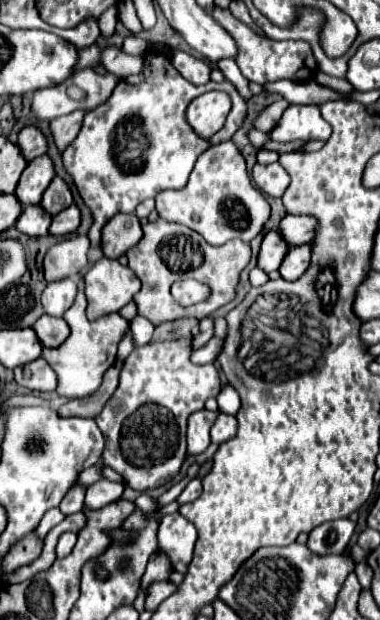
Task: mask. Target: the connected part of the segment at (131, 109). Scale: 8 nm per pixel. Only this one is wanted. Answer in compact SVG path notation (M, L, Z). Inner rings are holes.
M150 51L144 61L144 71L138 75L120 79L118 87L114 89L114 95L110 97L110 103L104 103L102 107L98 107L98 111L90 111L84 115L84 123L82 123L78 137L62 153L64 169L72 177L74 185L78 189L78 195L82 197L84 205L90 209L90 213L94 217L94 225L90 227L90 233L88 233L92 247L98 247L100 229L116 213L134 213L136 205L142 203L144 199L156 197L156 193L160 193L164 189L182 189L188 183L188 175L190 175L198 155L214 143L228 141L236 133L236 129L242 125L244 115L246 115L246 101L240 97L240 93L236 91L236 87L230 81L222 81L222 83L208 81L208 83L196 87L196 85L188 83L172 67L172 61L166 53ZM212 89L228 93L232 99L232 109L226 117L224 127L218 133L214 133L210 141L204 141L190 129L190 125L186 123L184 111L194 97L198 97L206 91L212 91Z

